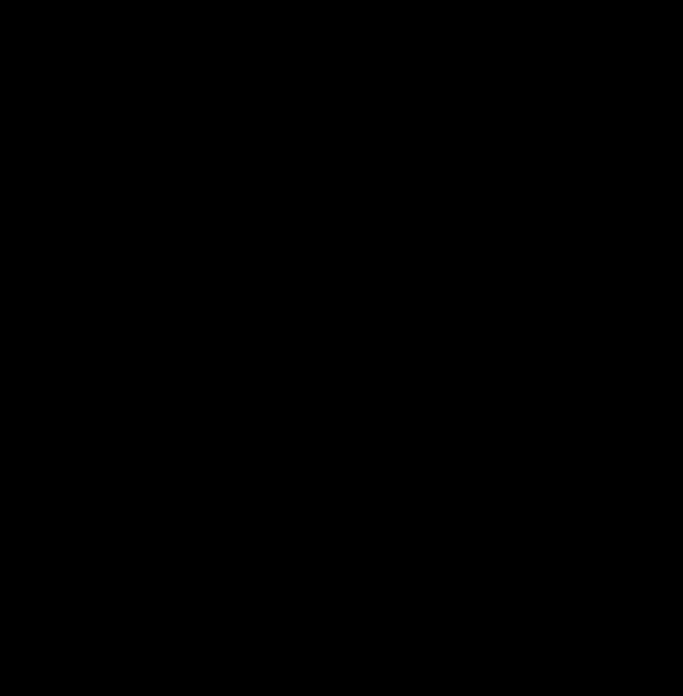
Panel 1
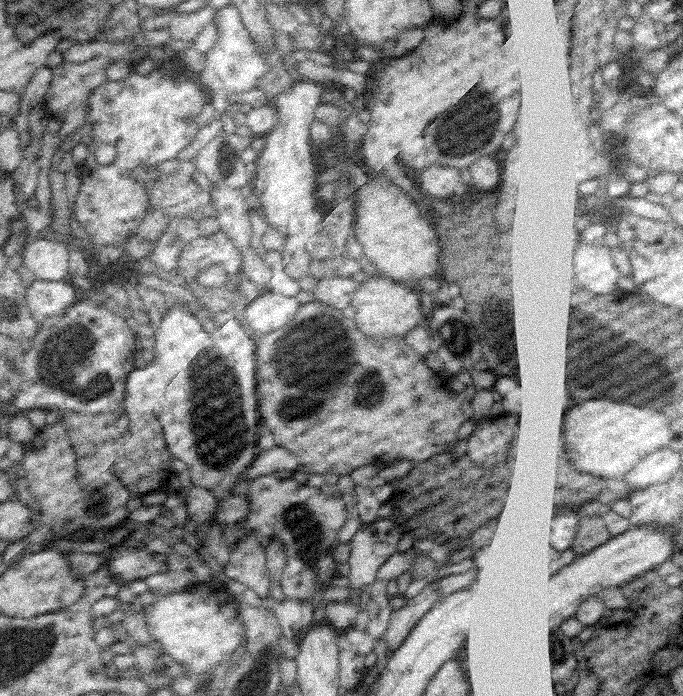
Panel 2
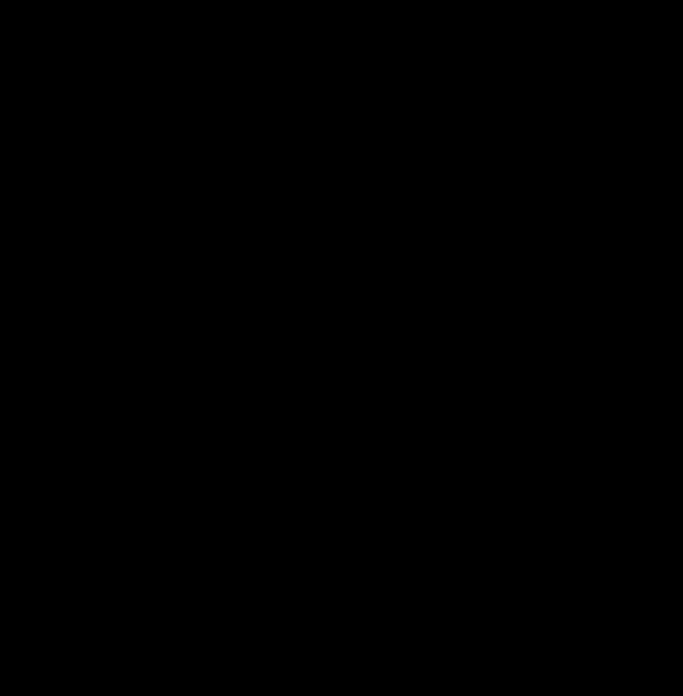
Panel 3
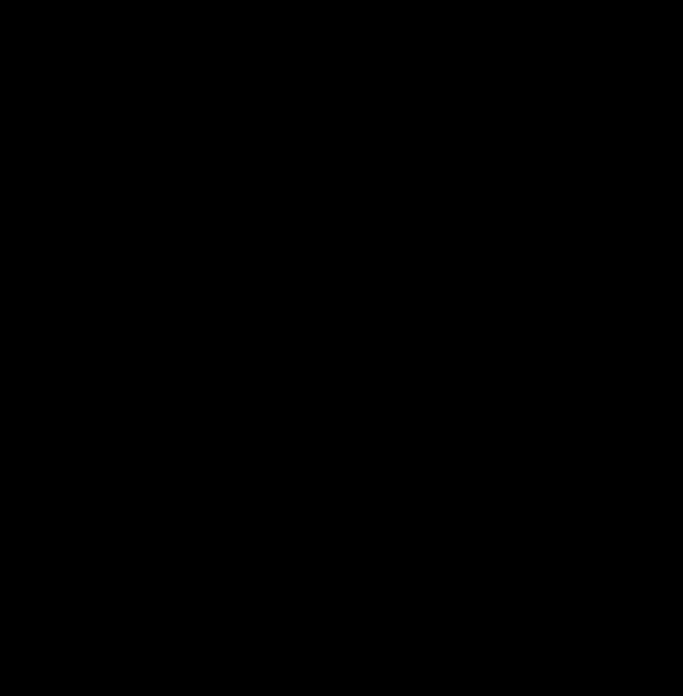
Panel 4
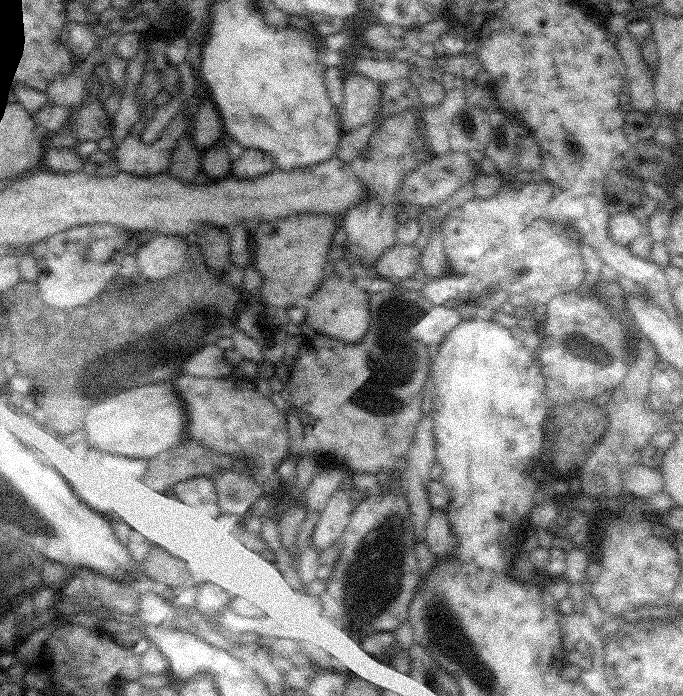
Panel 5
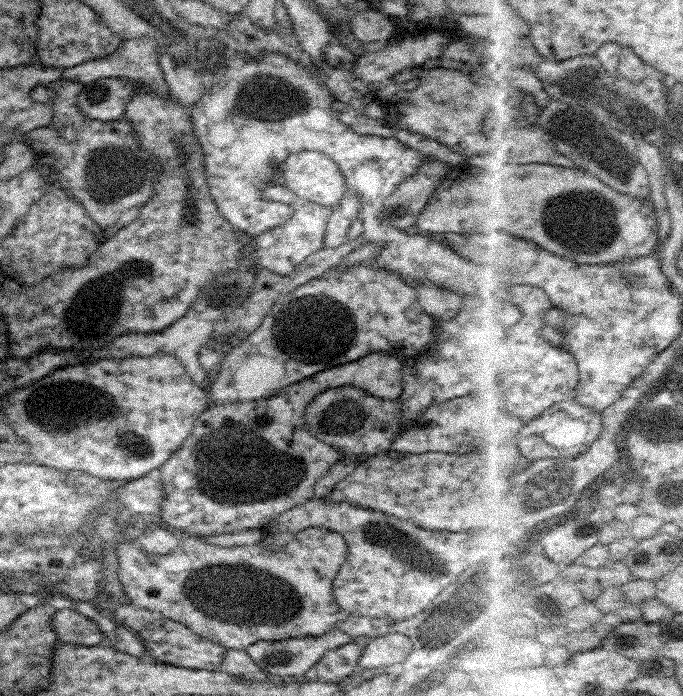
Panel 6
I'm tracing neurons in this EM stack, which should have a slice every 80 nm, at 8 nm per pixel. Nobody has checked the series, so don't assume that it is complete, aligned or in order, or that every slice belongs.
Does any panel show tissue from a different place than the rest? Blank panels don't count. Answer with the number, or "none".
6

